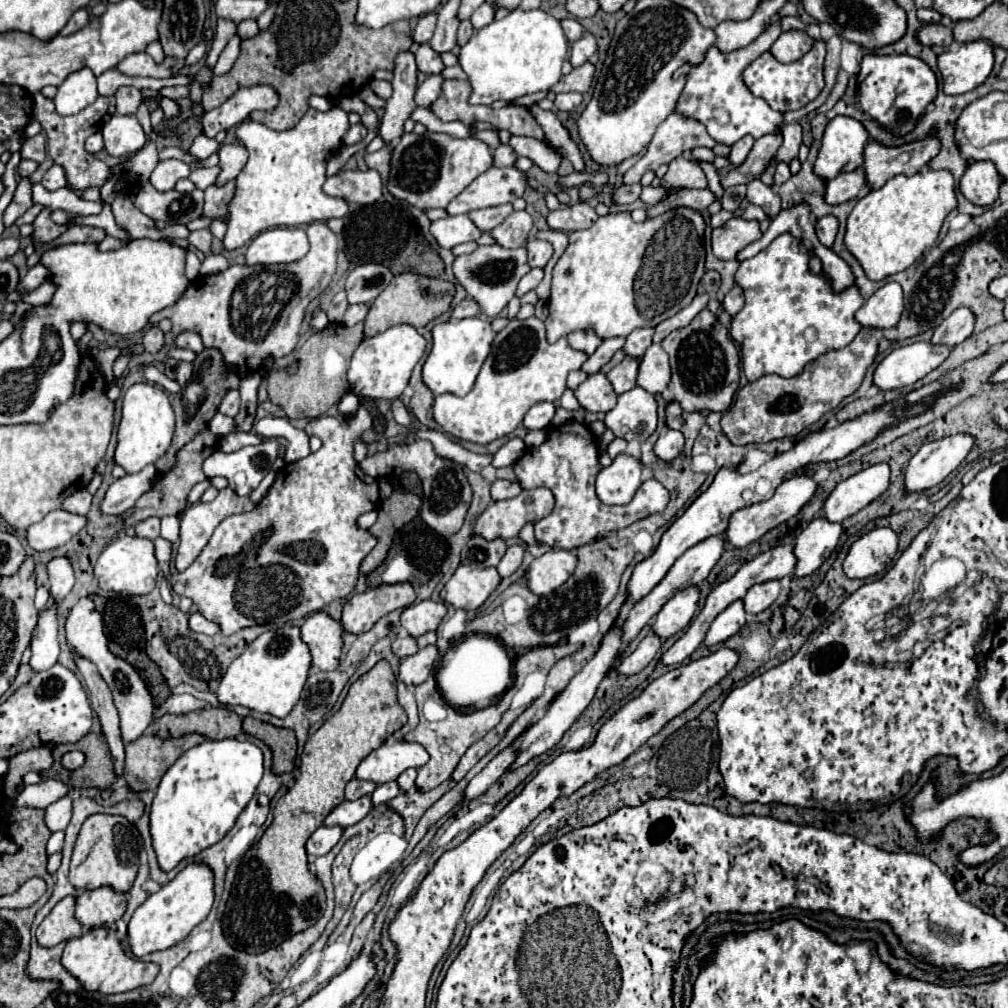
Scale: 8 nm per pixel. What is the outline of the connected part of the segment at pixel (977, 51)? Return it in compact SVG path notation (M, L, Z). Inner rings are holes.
M987 41L963 43L937 57L945 95L961 95L979 87L993 69L993 47Z

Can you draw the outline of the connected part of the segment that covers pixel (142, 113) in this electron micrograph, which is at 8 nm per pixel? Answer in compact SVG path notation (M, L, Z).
M141 103L139 105L139 109L135 111L135 117L137 117L137 121L141 123L141 127L147 131L147 135L151 133L151 121L149 121L149 109L147 109L147 105L145 103Z

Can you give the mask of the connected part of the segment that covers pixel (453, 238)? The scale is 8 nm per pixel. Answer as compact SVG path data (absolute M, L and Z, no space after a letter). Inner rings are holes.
M455 215L433 221L429 231L443 249L451 249L465 241L477 241L483 235L481 231L477 231L477 227L473 227L473 221L467 215Z

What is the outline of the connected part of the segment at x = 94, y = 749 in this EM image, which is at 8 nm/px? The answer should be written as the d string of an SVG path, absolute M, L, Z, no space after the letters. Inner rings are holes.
M89 733L83 739L79 739L77 743L57 745L53 749L53 757L55 757L55 765L51 769L39 773L43 779L55 777L55 779L67 783L69 787L77 787L77 789L85 789L85 787L109 789L115 783L113 761L111 761L109 749L105 747L105 737L103 735ZM73 749L85 753L85 763L75 771L67 771L59 765L59 759L61 759L63 753L73 751Z

